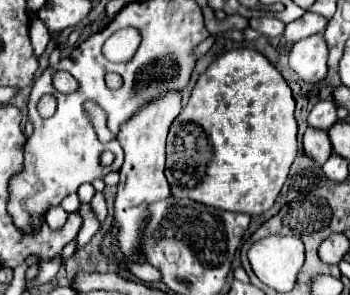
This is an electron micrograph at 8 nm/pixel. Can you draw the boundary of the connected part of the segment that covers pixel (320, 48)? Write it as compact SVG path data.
M322 34L298 40L290 50L290 68L310 84L318 84L328 74L328 46Z

